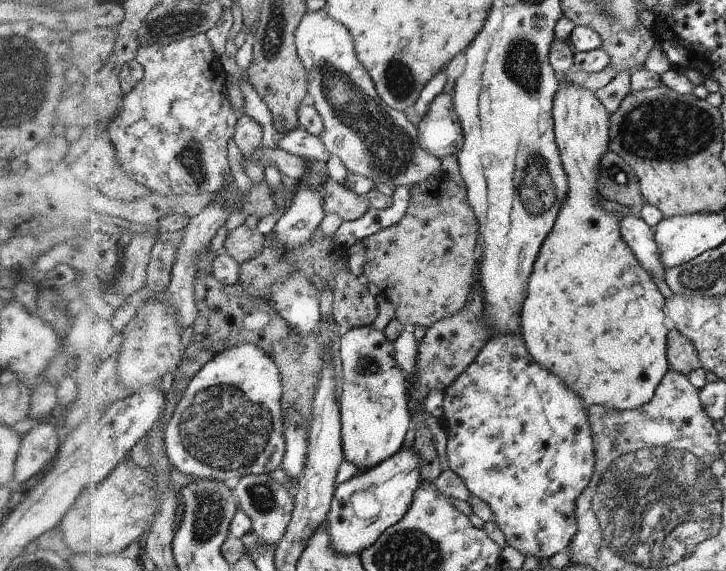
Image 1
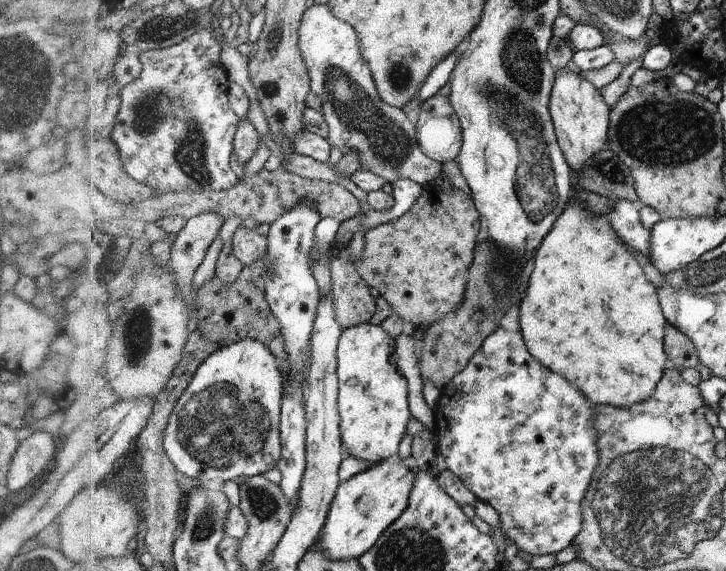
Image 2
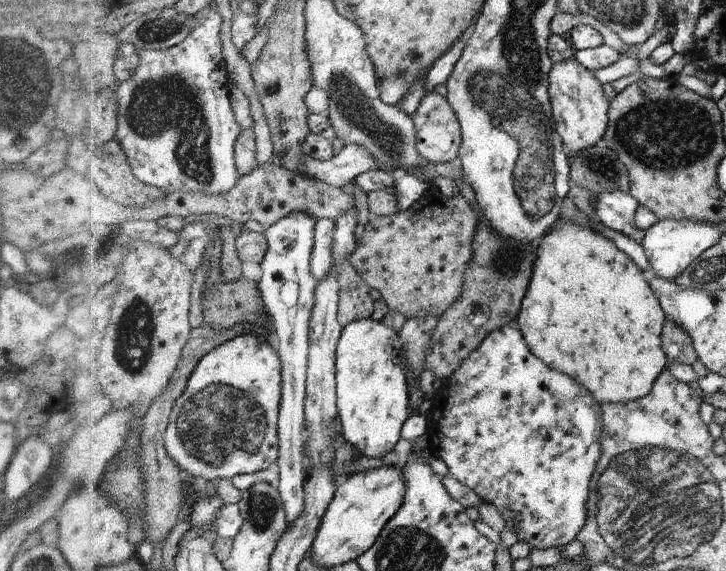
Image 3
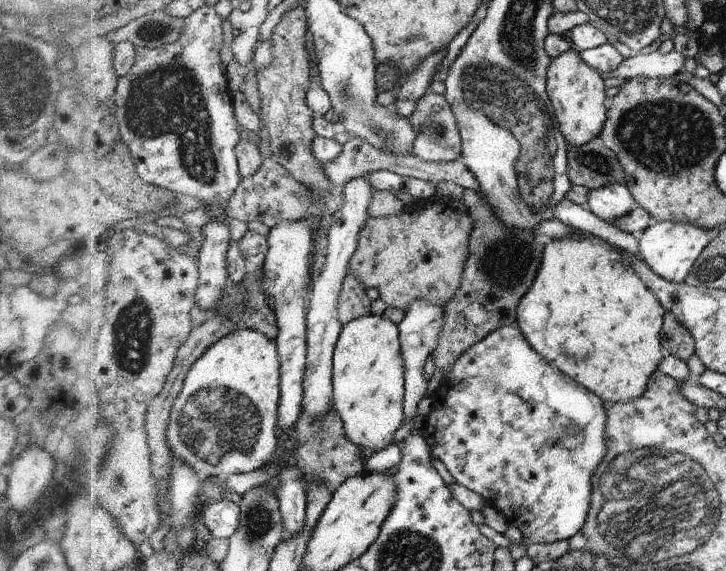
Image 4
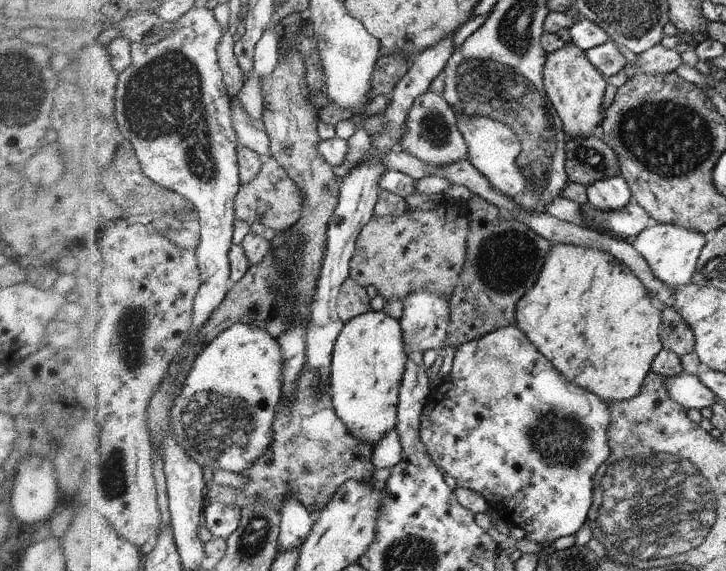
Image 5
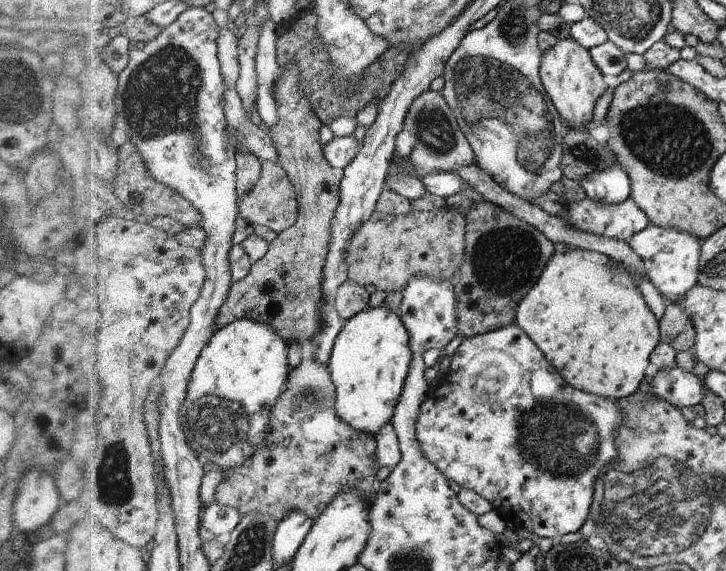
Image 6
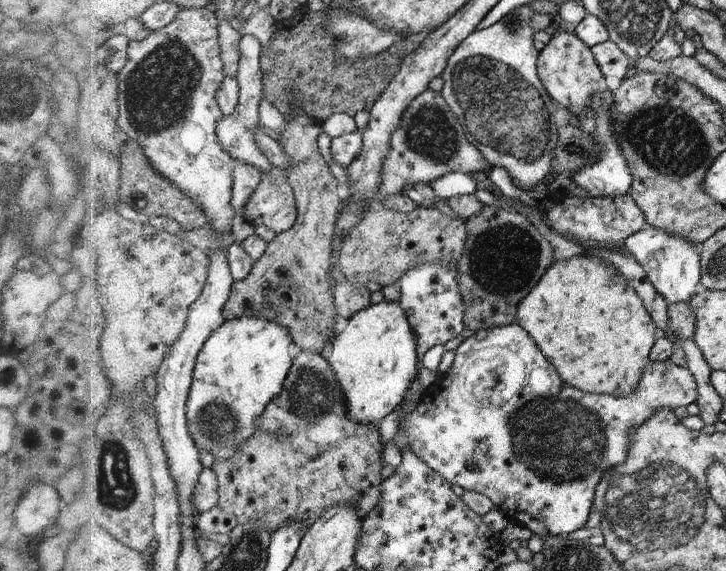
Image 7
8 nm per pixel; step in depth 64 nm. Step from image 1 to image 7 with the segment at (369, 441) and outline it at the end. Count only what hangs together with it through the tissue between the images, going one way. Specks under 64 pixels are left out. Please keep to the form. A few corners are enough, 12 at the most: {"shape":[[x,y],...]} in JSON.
{"shape":[[399,302],[368,305],[335,336],[346,416],[378,427],[416,378]]}

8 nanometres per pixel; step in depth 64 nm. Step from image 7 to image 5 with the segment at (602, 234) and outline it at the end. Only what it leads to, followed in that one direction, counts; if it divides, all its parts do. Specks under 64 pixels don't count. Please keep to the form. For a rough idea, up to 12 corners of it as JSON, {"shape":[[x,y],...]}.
{"shape":[[633,201],[610,212],[582,206],[584,227],[632,240],[652,224]]}

